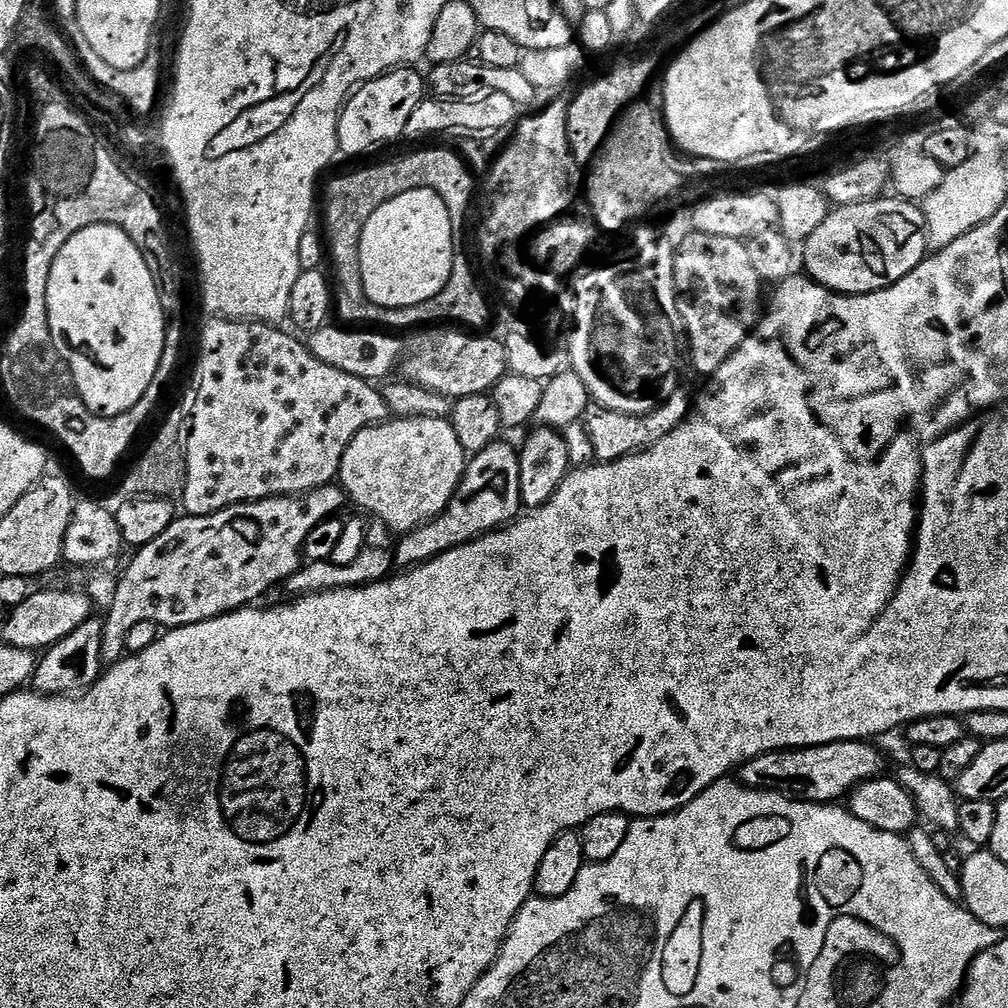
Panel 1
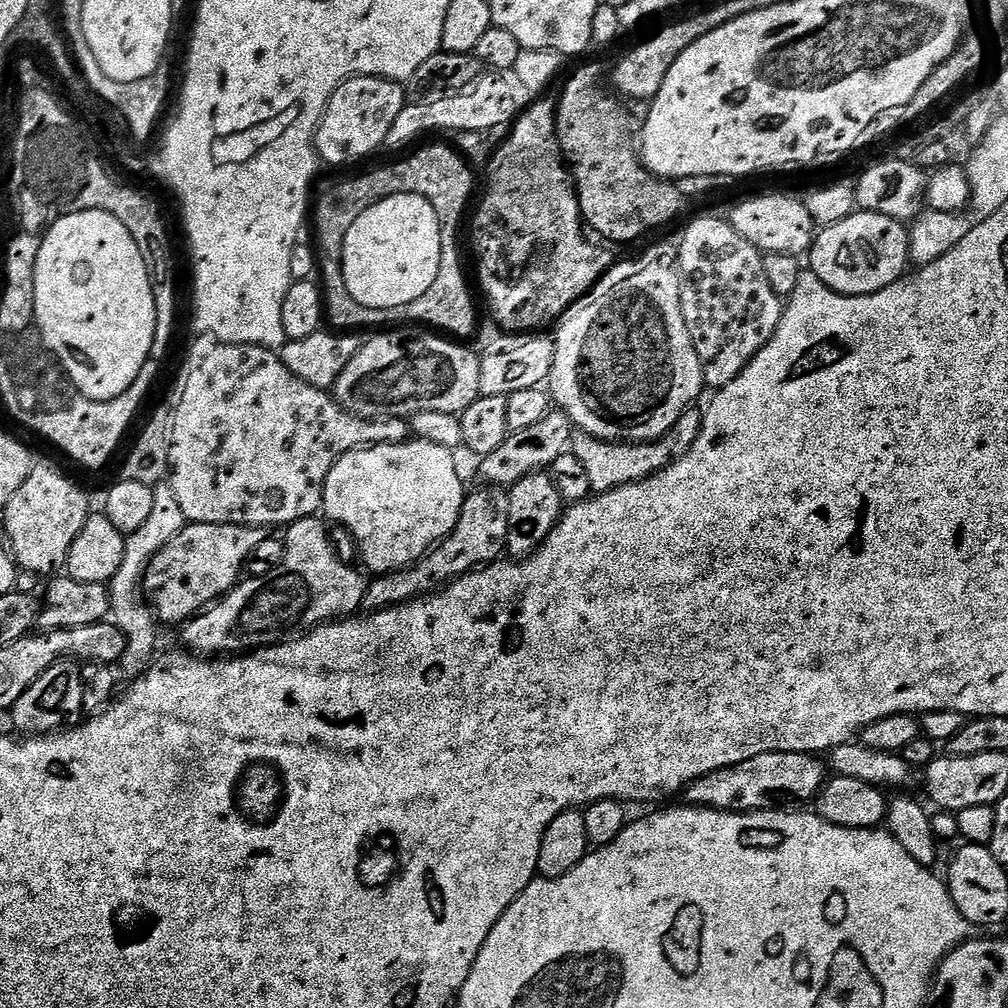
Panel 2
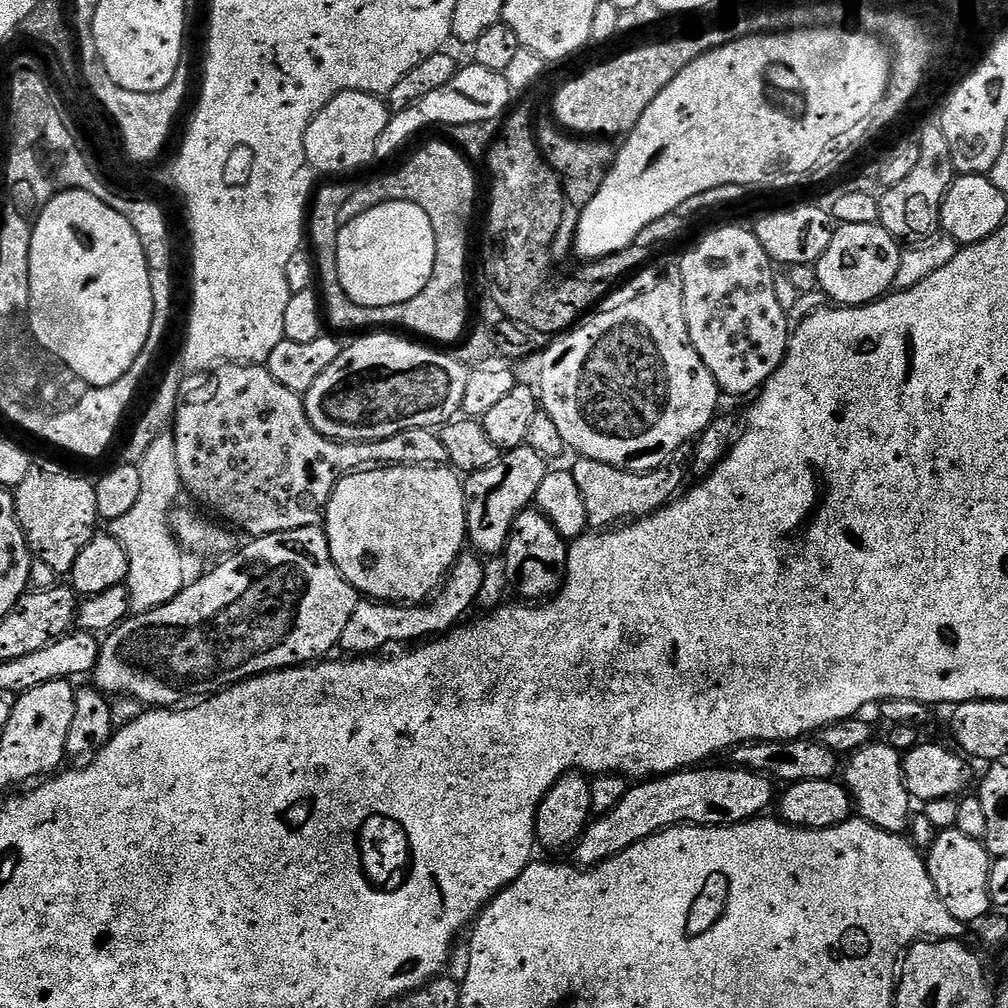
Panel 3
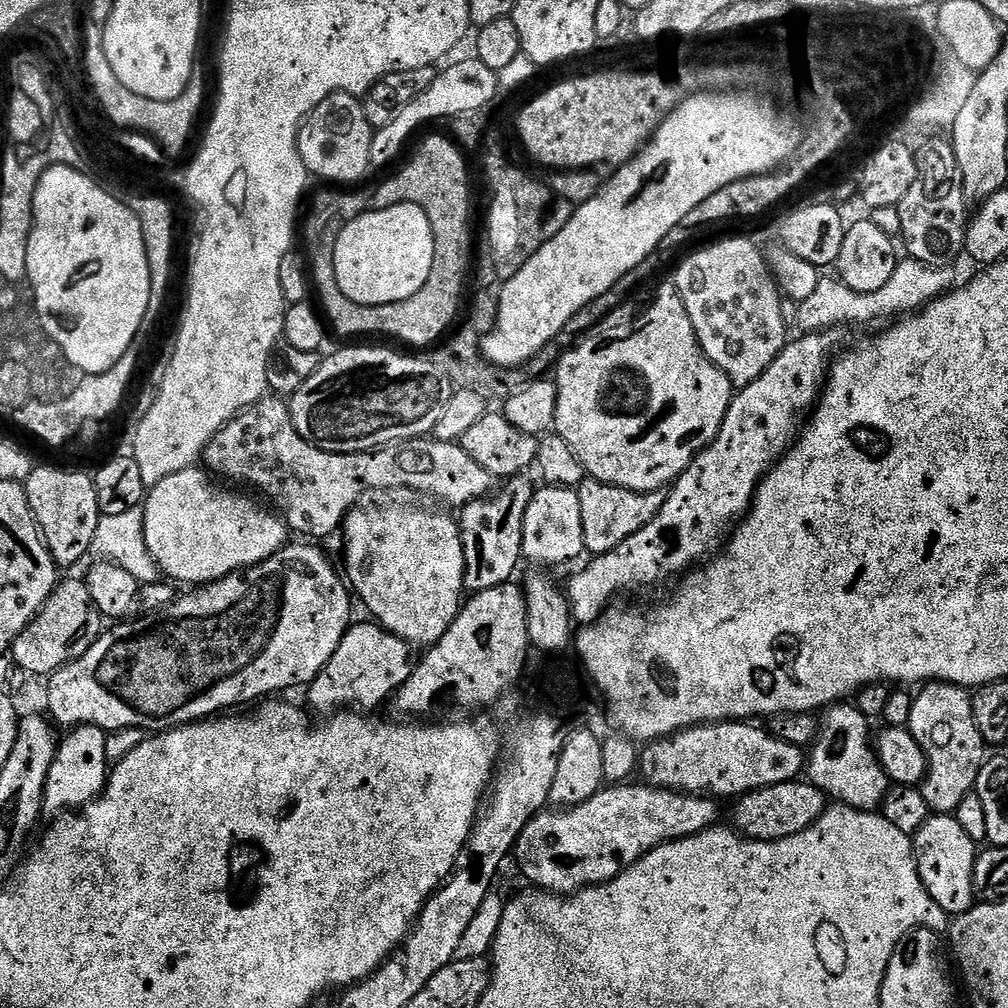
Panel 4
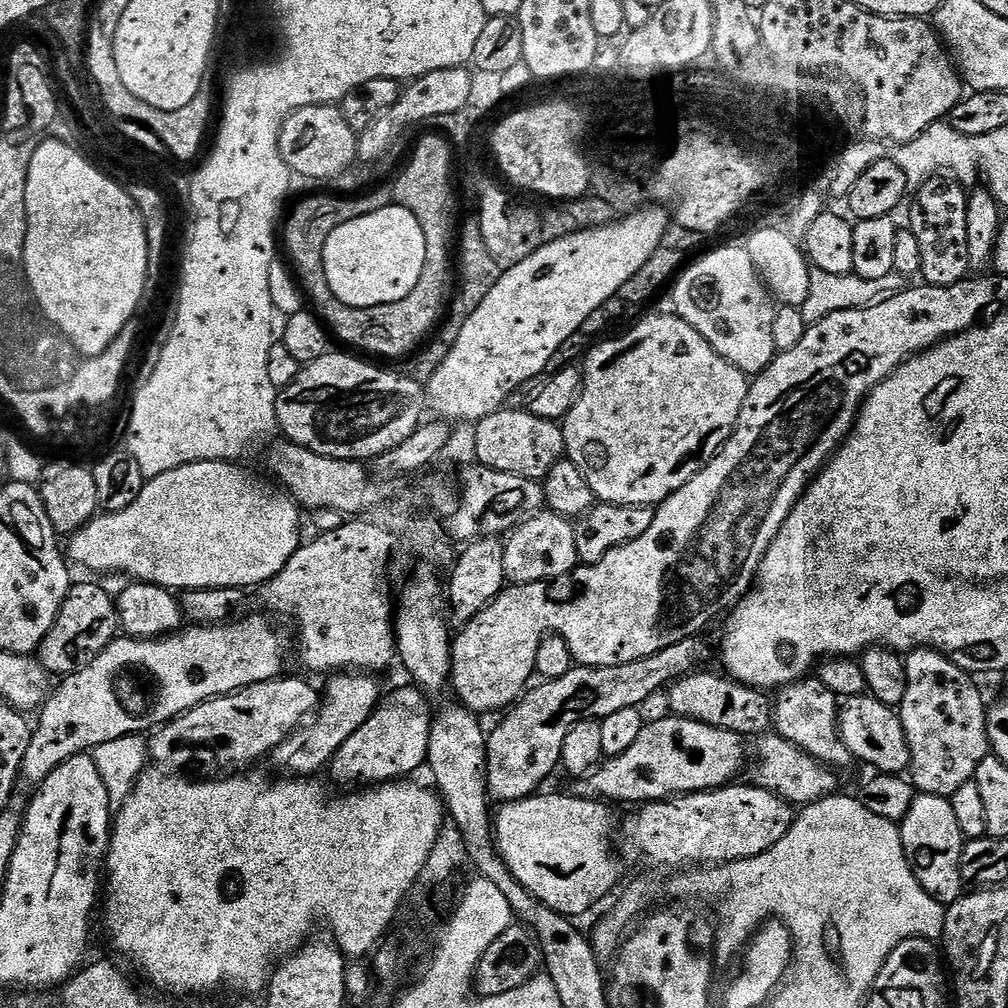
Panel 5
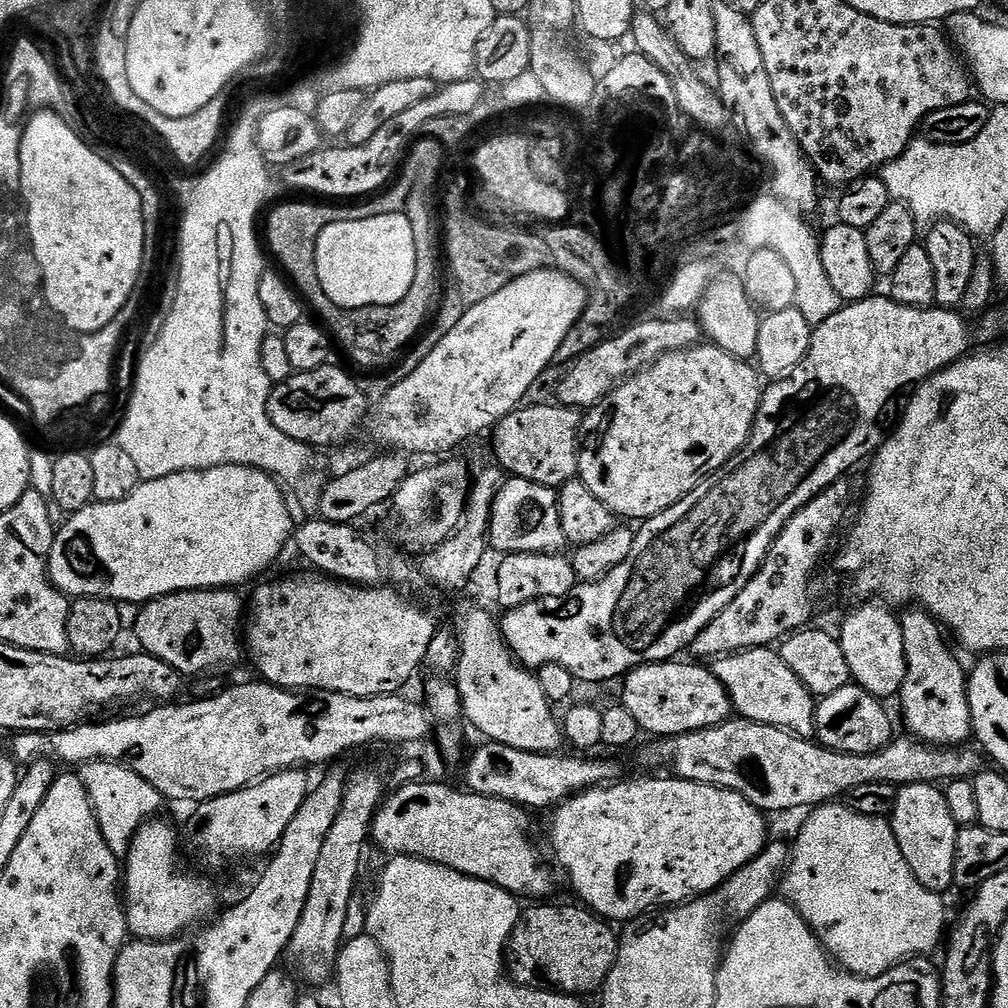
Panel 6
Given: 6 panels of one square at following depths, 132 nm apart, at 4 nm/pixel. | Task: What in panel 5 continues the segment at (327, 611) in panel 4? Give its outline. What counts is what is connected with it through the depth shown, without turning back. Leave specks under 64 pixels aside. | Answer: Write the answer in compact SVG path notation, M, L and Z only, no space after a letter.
M267 615L264 616L248 616L245 620L233 619L231 622L207 623L203 626L184 626L175 632L168 633L167 636L157 636L155 640L134 640L131 638L113 640L110 646L106 646L106 650L102 650L102 654L98 654L98 658L94 658L94 662L90 662L90 666L86 666L81 672L77 672L75 676L63 677L57 683L60 685L57 688L55 685L51 689L48 699L44 701L39 709L40 721L35 721L32 737L30 738L30 746L26 750L26 758L20 767L21 777L25 781L28 779L32 786L39 786L47 776L54 774L54 770L58 770L58 766L62 762L66 762L66 758L74 758L81 754L91 753L93 749L102 746L103 743L114 742L115 739L122 739L124 736L131 736L133 733L151 733L157 728L163 728L171 720L177 720L182 714L186 714L191 708L198 706L202 702L213 700L219 696L229 696L231 692L249 688L258 682L281 679L286 672L284 659L288 656L288 644L284 641L283 634L267 620L269 617Z

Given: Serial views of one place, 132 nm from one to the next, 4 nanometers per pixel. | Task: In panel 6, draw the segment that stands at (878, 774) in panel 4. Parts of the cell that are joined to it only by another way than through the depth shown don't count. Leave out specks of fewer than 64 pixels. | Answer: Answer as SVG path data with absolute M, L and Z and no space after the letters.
M771 647L748 648L745 652L733 652L731 656L713 660L710 667L722 686L726 686L737 717L783 728L794 736L808 738L815 733L817 701L798 674L782 662L779 651Z

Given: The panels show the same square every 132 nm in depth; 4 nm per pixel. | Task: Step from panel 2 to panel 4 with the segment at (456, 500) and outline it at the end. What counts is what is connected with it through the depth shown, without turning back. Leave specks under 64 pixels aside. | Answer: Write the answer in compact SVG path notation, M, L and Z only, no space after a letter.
M364 506L357 507L349 512L348 519L342 525L342 537L344 536L344 564L348 567L346 571L346 580L350 585L351 591L355 593L362 603L368 607L368 612L373 621L379 624L388 632L393 632L398 638L402 638L410 646L416 644L424 644L423 646L431 646L437 644L442 638L442 634L446 634L446 630L450 630L450 626L454 622L454 618L459 614L462 601L466 596L464 586L464 555L462 554L462 538L460 537L460 526L455 519L452 520L444 512L423 512L422 509L416 508L411 512L408 508L396 508L393 512L367 512Z

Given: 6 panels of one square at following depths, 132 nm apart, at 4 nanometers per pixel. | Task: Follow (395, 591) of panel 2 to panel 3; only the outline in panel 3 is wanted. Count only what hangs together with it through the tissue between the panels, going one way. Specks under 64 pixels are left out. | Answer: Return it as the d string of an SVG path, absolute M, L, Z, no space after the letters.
M465 551L456 560L455 566L448 571L439 591L427 602L421 602L415 606L389 604L387 600L373 600L371 598L357 599L354 614L350 614L350 622L346 622L346 630L342 630L342 638L338 645L339 651L342 650L344 652L341 653L351 654L353 657L359 658L379 653L381 651L379 648L384 648L387 644L404 644L400 646L408 646L413 642L424 642L429 638L442 636L445 632L451 632L465 619L463 616L475 606L476 599L479 598L480 591L484 588L483 563L485 564L485 561L475 551Z

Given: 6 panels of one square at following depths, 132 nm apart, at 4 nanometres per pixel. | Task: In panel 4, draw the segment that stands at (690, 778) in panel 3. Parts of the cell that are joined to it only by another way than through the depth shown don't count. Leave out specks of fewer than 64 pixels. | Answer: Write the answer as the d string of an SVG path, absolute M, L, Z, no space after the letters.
M636 783L605 786L577 808L545 810L533 818L514 849L514 860L516 856L529 885L567 898L583 888L608 883L661 844L705 832L719 821L719 803L707 795Z

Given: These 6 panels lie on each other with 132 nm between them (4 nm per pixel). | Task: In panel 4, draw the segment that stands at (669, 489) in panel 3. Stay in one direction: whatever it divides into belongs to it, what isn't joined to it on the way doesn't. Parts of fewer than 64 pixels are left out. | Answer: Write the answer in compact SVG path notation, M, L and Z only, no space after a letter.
M591 478L584 479L580 483L580 487L576 489L576 493L578 503L582 506L584 550L593 557L601 556L622 546L622 542L626 542L626 538L630 538L630 534L638 534L638 530L642 530L642 526L646 526L646 522L650 522L650 518L654 518L654 514L658 514L658 510L662 510L668 497L667 491L664 490L635 492Z

